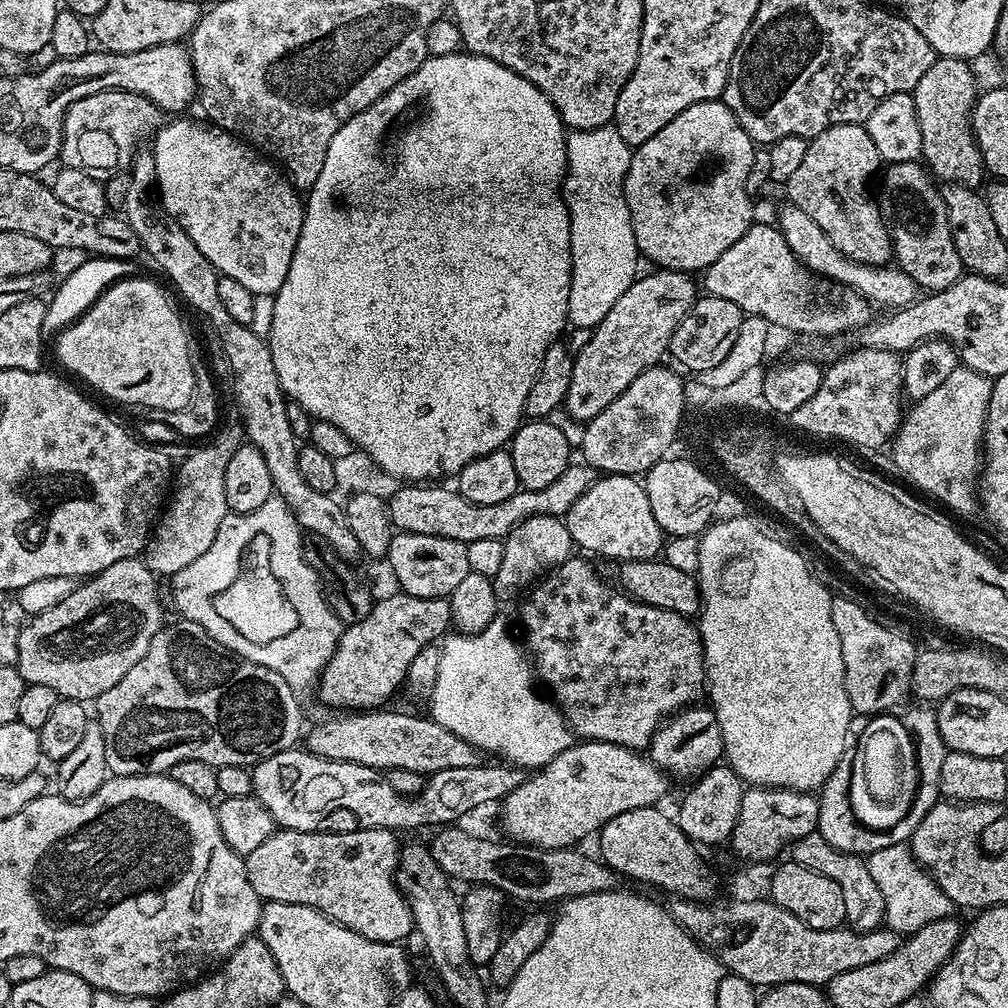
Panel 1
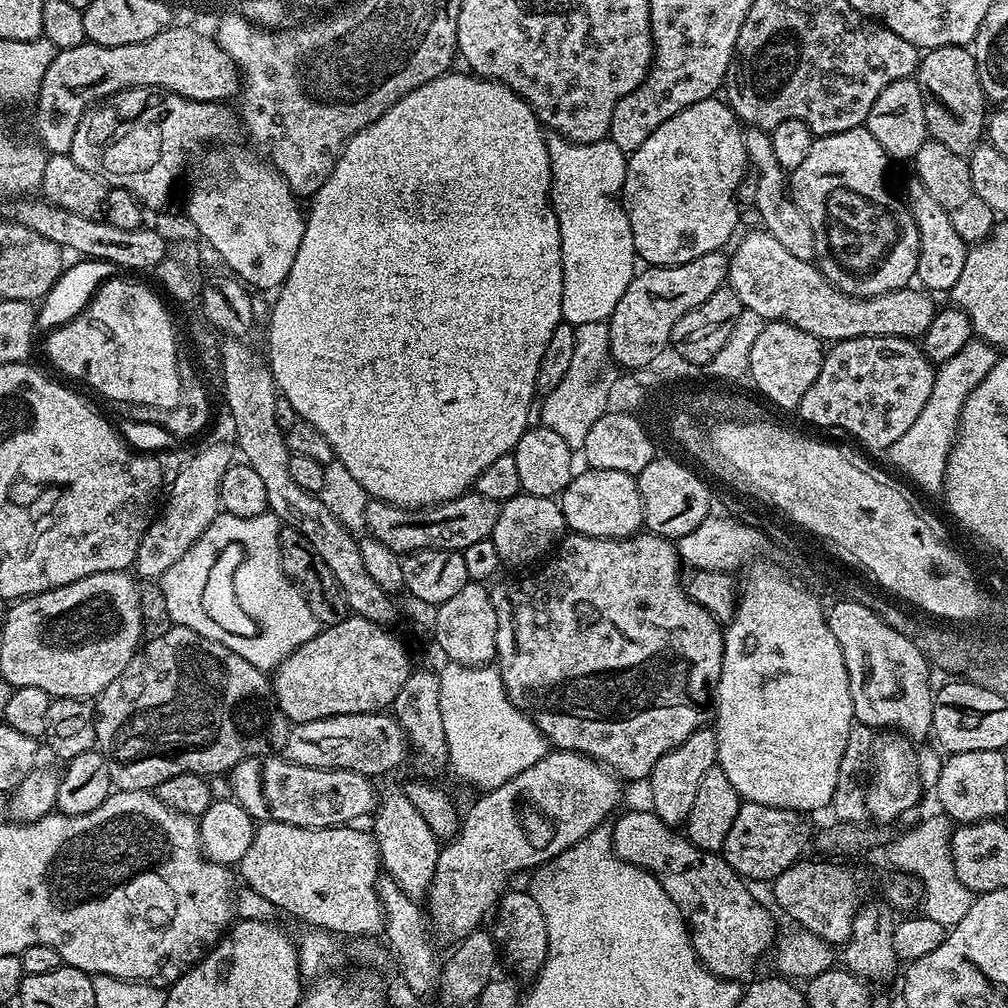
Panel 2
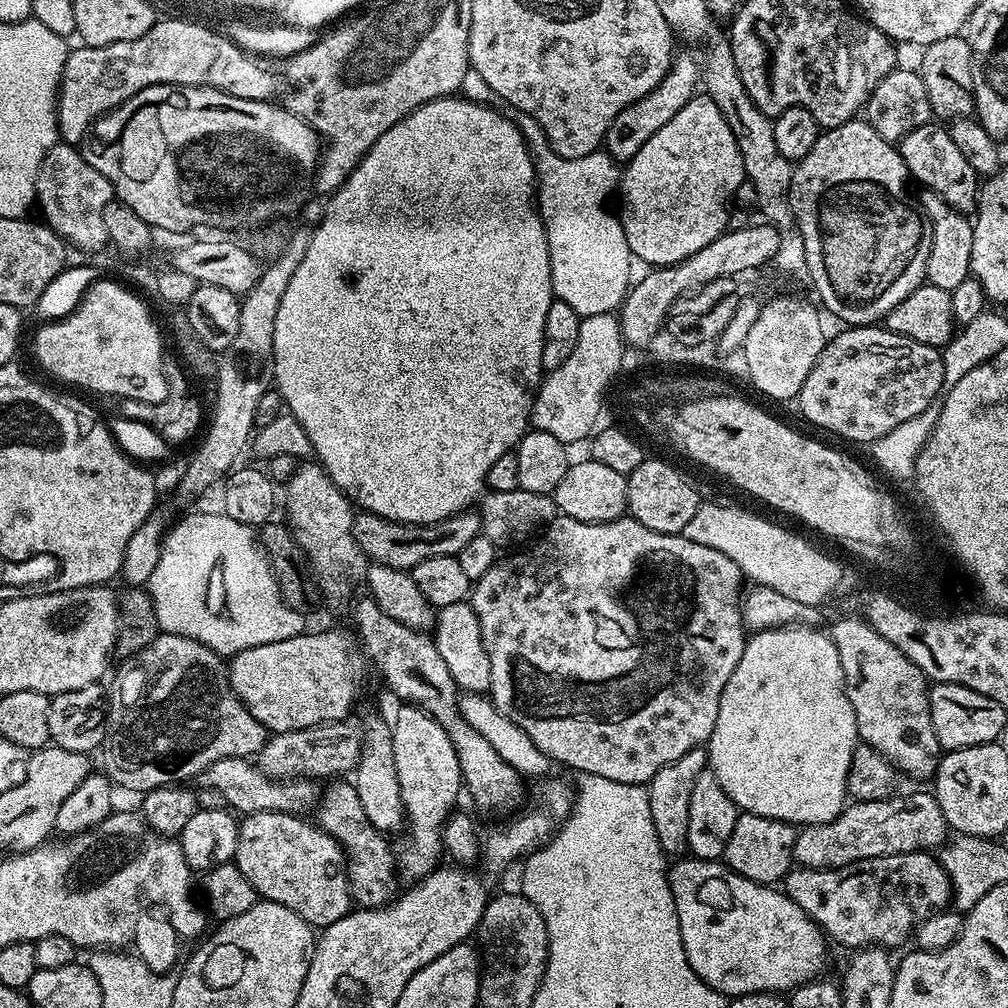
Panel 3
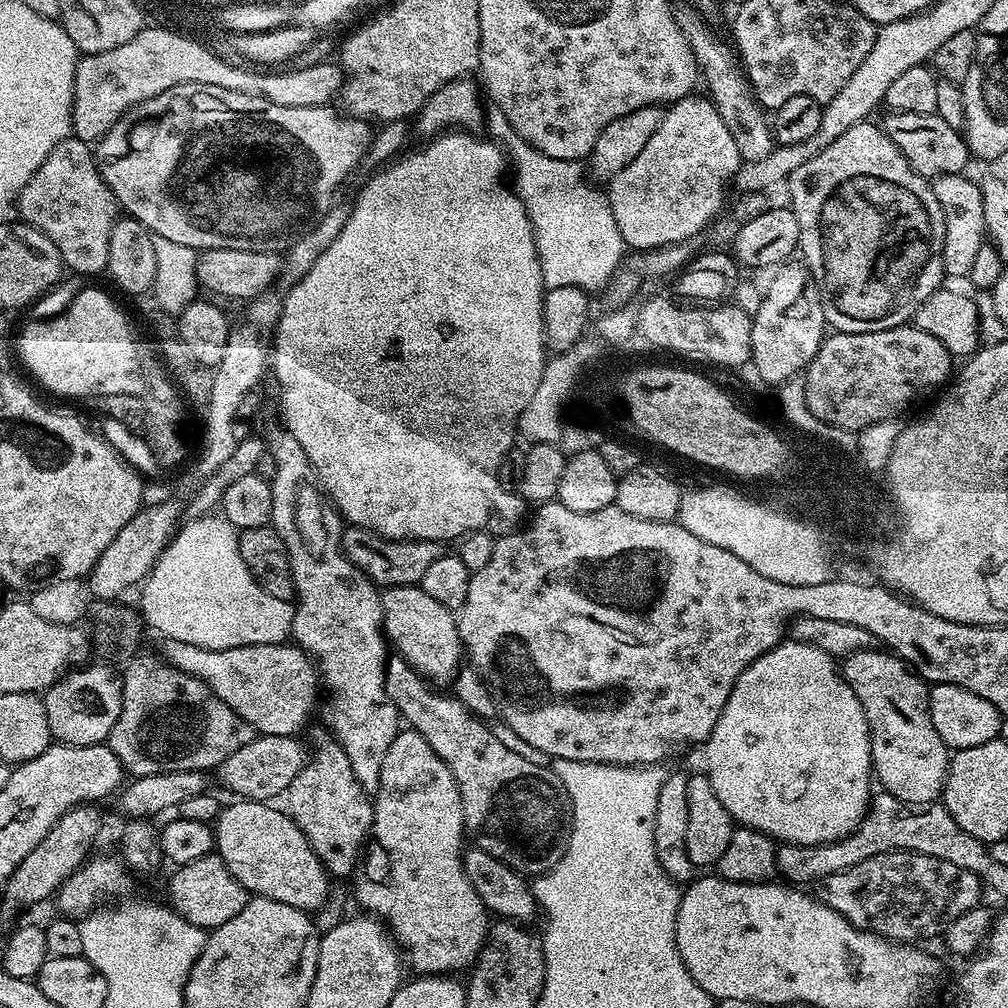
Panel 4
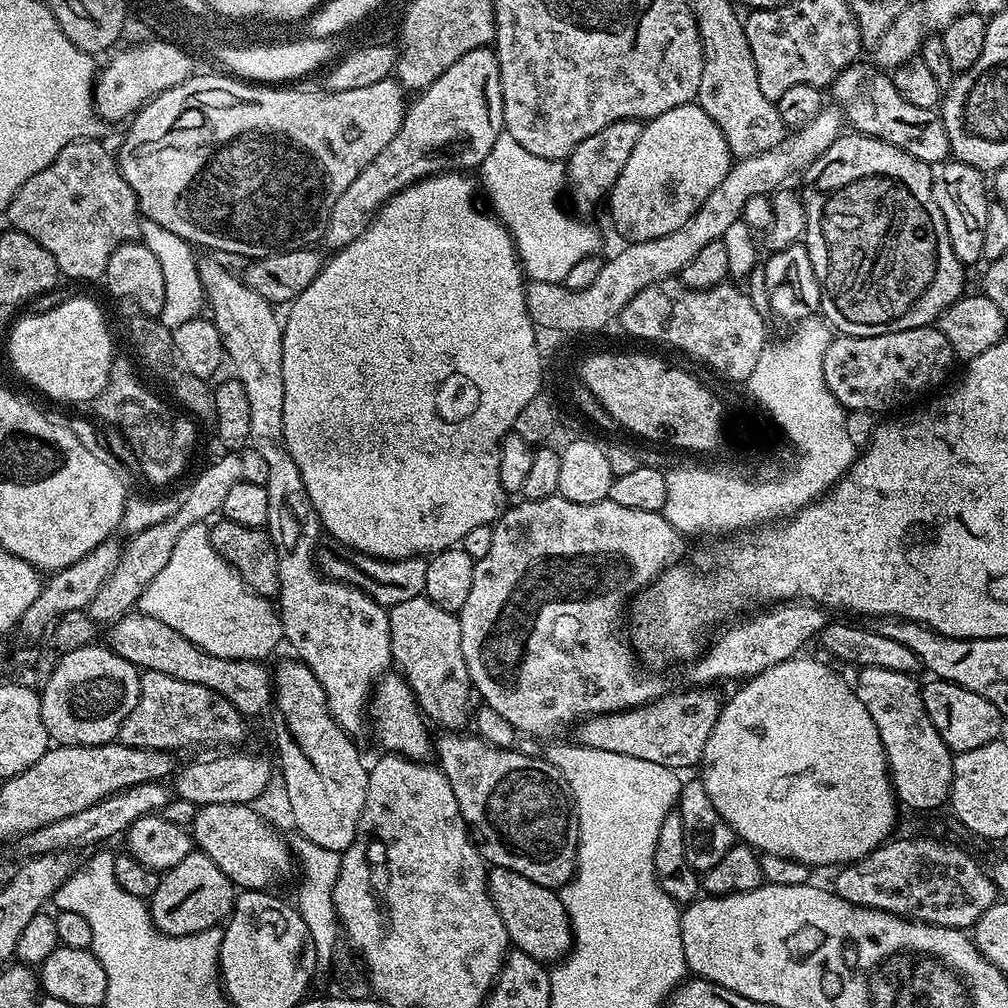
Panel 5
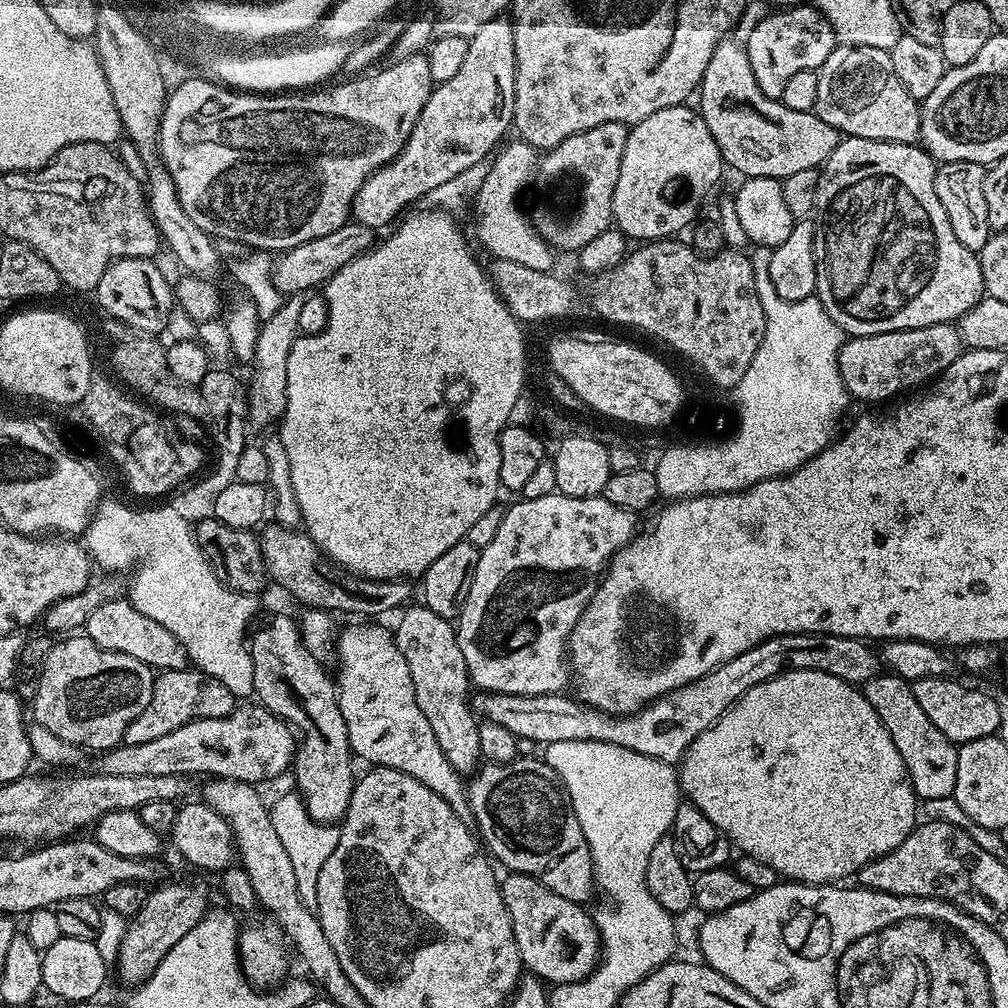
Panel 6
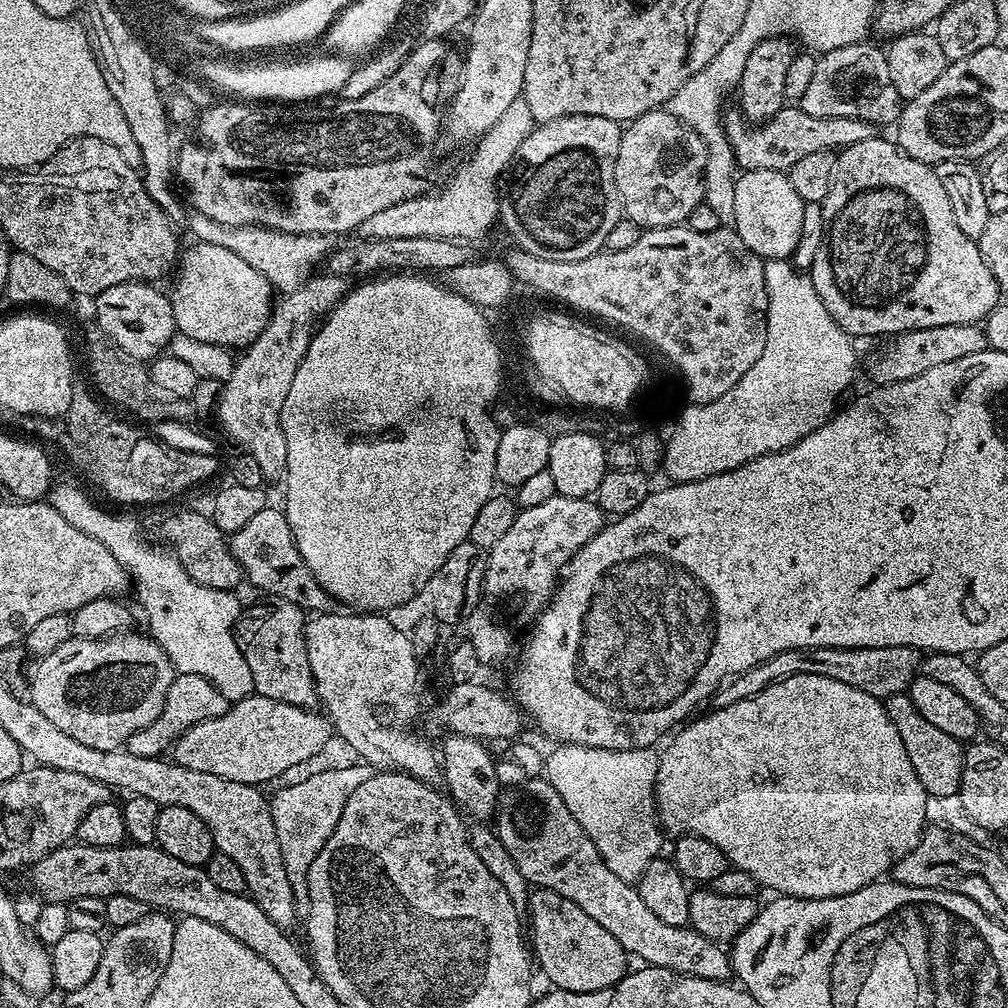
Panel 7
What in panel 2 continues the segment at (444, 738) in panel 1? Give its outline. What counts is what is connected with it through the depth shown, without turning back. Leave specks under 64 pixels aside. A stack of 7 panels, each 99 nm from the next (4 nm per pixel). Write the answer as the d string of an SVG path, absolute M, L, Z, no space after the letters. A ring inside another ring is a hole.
M384 712L342 714L314 722L292 724L284 747L284 759L298 766L341 768L369 778L392 772L407 756L410 745L395 715Z

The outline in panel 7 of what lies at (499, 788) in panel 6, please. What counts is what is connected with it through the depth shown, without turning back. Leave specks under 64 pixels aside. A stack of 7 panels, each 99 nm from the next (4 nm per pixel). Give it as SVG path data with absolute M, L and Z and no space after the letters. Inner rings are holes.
M529 778L516 788L504 788L501 791L496 805L494 831L502 846L506 846L510 858L518 862L518 870L522 870L529 885L549 888L562 894L562 898L570 898L574 906L582 906L582 910L586 910L586 914L590 914L590 918L594 918L598 926L610 930L610 934L618 938L629 957L636 959L637 956L645 965L690 974L694 978L727 981L733 975L732 957L725 949L724 952L720 949L723 947L717 941L708 940L698 929L691 926L666 926L666 922L662 922L662 918L656 917L648 909L646 902L642 902L639 887L635 883L618 878L618 874L614 874L614 870L606 866L604 856L598 854L598 846L594 846L578 818L574 818L574 814L566 810L566 802L562 794L558 794L556 785L546 778Z

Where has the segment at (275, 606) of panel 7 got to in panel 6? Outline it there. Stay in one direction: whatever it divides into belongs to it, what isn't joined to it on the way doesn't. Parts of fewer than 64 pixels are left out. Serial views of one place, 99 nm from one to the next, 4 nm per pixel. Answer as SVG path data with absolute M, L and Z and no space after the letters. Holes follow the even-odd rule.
M272 616L260 629L250 636L250 651L254 662L254 696L261 708L270 710L280 720L285 720L296 735L296 755L294 757L294 773L298 795L304 800L310 818L319 824L335 825L343 821L352 797L352 760L354 753L348 735L346 722L342 718L342 710L338 706L335 679L327 672L325 665L306 646L300 637L300 625L288 616Z

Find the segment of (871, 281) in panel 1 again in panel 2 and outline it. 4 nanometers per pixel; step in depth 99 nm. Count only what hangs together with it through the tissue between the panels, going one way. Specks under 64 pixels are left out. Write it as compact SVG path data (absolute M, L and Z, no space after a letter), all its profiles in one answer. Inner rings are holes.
M749 127L743 133L748 161L751 167L754 166L753 171L757 174L758 191L755 204L756 208L761 211L763 229L772 237L777 238L778 242L781 242L782 246L785 246L794 257L806 262L813 261L816 254L813 231L806 221L806 216L802 214L802 210L799 210L797 204L793 202L788 174L784 168L779 166L774 155L771 135L763 129Z

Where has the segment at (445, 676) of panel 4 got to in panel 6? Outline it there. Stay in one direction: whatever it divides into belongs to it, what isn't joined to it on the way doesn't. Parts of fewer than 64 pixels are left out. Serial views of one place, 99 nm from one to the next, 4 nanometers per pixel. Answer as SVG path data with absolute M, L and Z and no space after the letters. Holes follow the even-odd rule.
M417 606L403 609L404 617L394 628L396 645L410 666L410 678L414 682L414 698L418 698L418 710L426 714L438 746L446 754L450 766L461 774L472 774L481 767L482 757L478 730L481 721L470 703L470 681L466 658L462 658L462 646L458 646L453 621L434 614L434 610Z

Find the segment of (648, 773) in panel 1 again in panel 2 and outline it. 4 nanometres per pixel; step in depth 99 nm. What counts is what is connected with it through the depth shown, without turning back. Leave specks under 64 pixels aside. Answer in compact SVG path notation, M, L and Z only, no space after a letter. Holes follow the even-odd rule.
M549 750L534 766L527 767L513 780L480 794L476 801L463 813L460 831L441 847L438 866L428 887L426 914L437 930L451 942L459 942L465 936L477 931L484 915L495 909L497 900L504 895L504 879L511 872L539 869L541 864L556 856L563 856L565 850L573 848L578 841L597 831L608 815L611 817L620 804L621 781L615 772L609 772L597 760L591 760L581 752Z

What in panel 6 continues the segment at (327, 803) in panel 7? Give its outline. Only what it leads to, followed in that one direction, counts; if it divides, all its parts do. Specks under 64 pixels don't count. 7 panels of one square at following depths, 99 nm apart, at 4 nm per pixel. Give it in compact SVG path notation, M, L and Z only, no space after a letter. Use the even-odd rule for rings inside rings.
M295 791L280 796L276 801L271 801L270 811L274 830L282 841L286 854L290 854L290 866L294 866L294 875L299 886L302 902L310 909L315 909L317 904L316 875L322 871L326 858L334 854L334 846L338 846L340 837L339 827L331 824L319 824L306 810L304 800Z

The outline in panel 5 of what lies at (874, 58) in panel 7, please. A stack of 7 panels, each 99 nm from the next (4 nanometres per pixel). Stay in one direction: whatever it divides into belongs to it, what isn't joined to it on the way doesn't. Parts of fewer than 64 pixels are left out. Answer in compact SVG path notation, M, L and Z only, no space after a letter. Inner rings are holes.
M857 62L843 68L836 75L830 88L830 96L834 99L835 107L844 113L844 119L852 124L857 133L862 136L873 136L882 142L890 142L906 154L926 162L930 166L941 164L949 159L948 139L946 128L940 120L939 111L922 106L914 106L906 102L902 94L894 86L891 75L876 67L875 63Z

